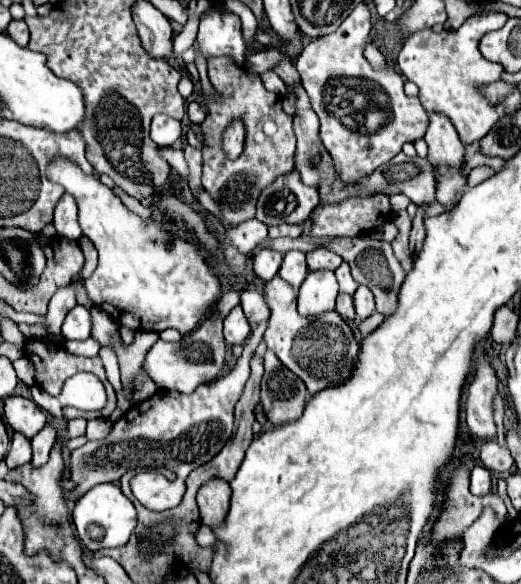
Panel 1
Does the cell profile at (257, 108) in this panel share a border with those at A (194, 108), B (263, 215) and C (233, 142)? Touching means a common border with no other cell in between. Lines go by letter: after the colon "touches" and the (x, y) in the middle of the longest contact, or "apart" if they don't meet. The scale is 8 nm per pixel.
A: touches (205, 114)
B: touches (267, 186)
C: touches (243, 140)

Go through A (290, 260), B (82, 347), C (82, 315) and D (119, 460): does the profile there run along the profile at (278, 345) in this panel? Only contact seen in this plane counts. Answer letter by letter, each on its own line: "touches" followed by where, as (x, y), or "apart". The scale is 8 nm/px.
A: touches (287, 282)
B: apart
C: apart
D: touches (265, 330)

